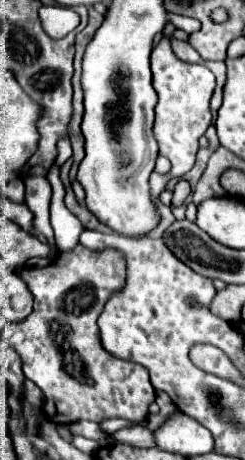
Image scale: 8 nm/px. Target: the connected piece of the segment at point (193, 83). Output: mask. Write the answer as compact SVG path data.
M163 37L159 45L155 45L151 53L151 71L153 71L153 87L159 95L155 107L155 139L159 143L159 153L171 161L169 175L151 175L153 197L165 189L171 177L183 177L195 163L195 155L199 149L199 137L211 125L211 109L209 101L215 89L215 75L205 65L191 65L175 57L171 51L171 39Z

